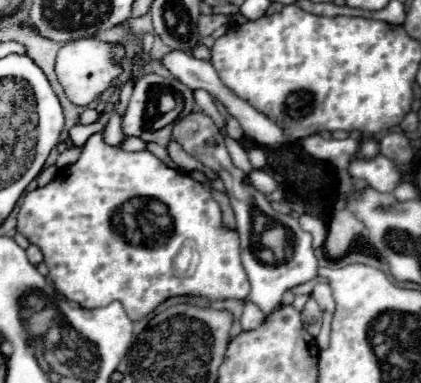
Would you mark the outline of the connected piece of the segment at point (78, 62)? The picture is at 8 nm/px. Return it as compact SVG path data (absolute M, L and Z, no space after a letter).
M80 38L74 42L68 42L60 48L56 58L56 74L60 84L64 86L68 98L76 106L88 106L92 100L98 100L104 90L110 88L112 80L120 74L120 66L114 64L114 60L124 58L124 48L118 44L106 44L96 38Z

